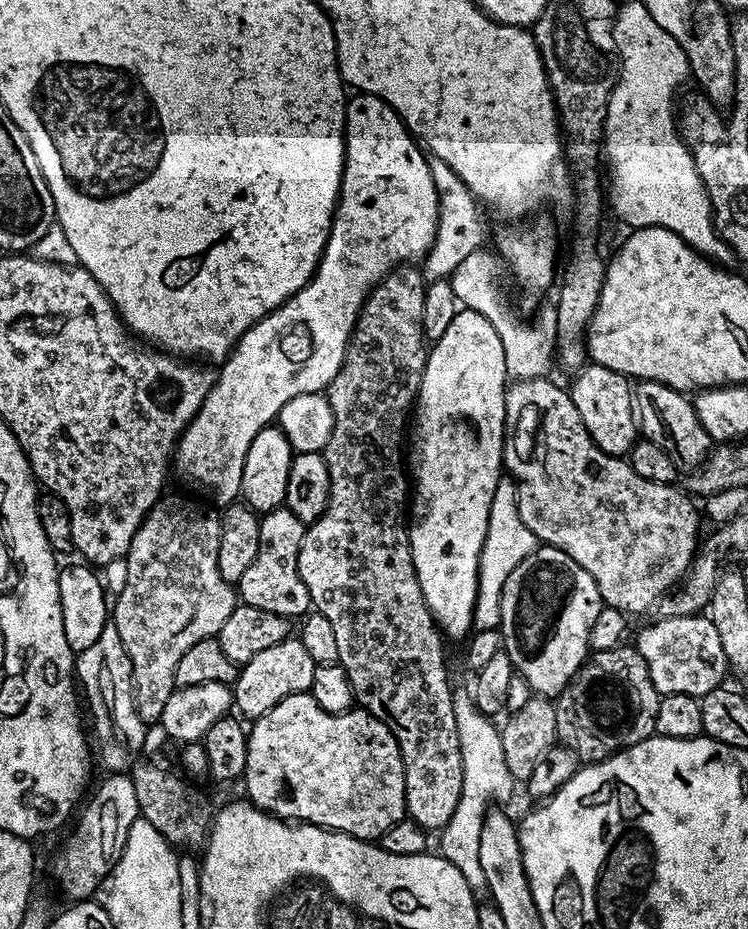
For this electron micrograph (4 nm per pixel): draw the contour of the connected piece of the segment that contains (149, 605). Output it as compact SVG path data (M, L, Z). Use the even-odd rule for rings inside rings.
M168 496L156 501L156 505L146 514L146 518L138 526L138 530L134 534L134 538L128 547L126 563L124 568L124 585L118 588L117 604L110 609L111 623L115 624L118 630L122 646L125 647L126 654L130 658L130 666L132 667L132 693L134 694L134 706L138 710L138 718L144 720L145 725L155 725L162 718L162 710L169 700L170 694L176 691L178 685L176 682L176 671L178 670L178 662L182 658L182 654L186 654L186 650L190 650L190 646L194 646L194 642L202 642L203 640L213 639L219 633L222 622L226 622L226 618L230 618L230 614L236 609L238 603L238 592L233 585L228 584L222 578L222 574L218 574L218 538L220 537L220 522L217 513L211 512L208 508L203 508L200 504L195 504L192 500L187 500L184 496Z

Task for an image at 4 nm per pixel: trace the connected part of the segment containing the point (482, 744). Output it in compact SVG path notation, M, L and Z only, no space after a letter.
M455 685L452 691L454 702L454 716L456 733L459 736L459 753L462 754L462 794L459 795L458 806L451 815L447 826L439 831L440 848L439 855L458 867L459 873L466 879L473 895L482 898L487 895L486 876L482 872L482 864L479 861L479 835L482 830L484 816L489 809L492 800L508 799L516 781L510 770L506 767L503 757L502 742L499 727L489 717L477 710L473 702L471 689L465 685Z

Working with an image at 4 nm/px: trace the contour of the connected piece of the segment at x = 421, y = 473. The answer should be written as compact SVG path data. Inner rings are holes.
M461 307L446 334L431 345L410 416L410 439L406 444L406 464L410 469L410 523L407 530L408 541L412 544L412 561L426 606L445 637L464 638L474 628L480 555L490 522L490 502L494 502L494 490L502 479L504 468L504 393L509 383L506 354L498 330L494 330L482 314Z

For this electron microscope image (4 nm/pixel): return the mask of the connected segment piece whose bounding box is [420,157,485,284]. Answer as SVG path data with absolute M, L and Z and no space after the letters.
M431 157L428 164L431 178L434 180L435 192L439 196L439 216L436 223L435 241L428 253L423 257L420 269L426 284L451 277L459 263L471 251L483 247L484 224L479 212L480 206L465 183L462 182L450 166L446 166L441 159Z

